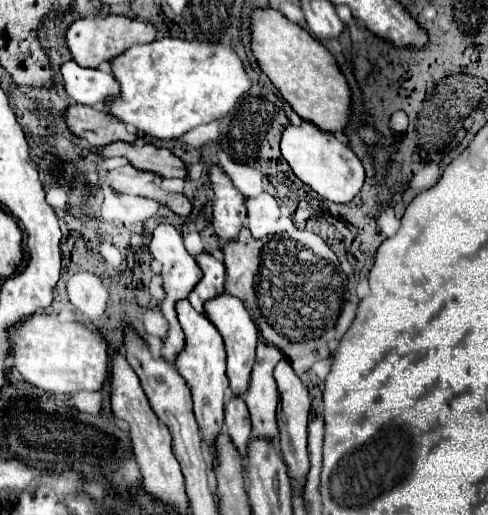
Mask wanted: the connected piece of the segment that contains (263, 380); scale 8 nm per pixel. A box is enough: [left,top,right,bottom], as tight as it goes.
[246,344,282,442]

